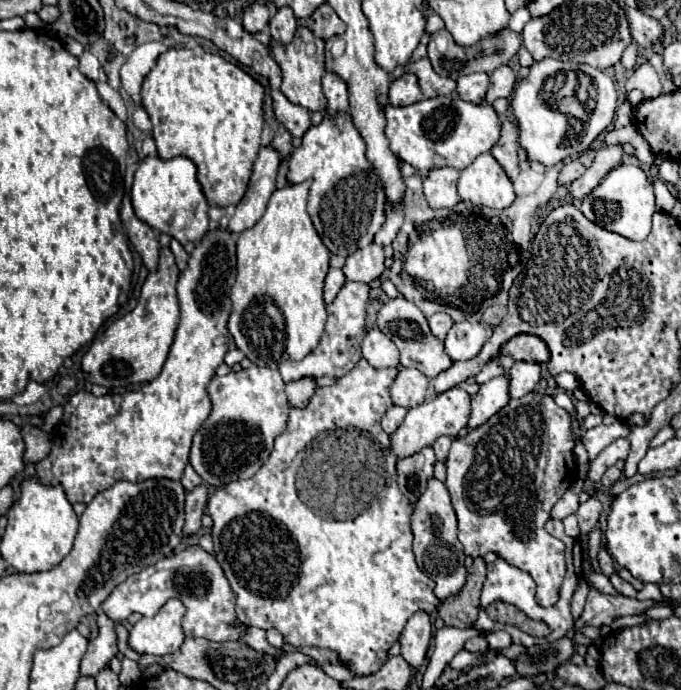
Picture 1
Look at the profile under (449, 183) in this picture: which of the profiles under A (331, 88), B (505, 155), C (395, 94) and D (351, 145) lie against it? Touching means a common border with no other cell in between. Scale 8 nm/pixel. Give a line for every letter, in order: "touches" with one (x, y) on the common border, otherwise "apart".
A: apart
B: apart
C: apart
D: apart

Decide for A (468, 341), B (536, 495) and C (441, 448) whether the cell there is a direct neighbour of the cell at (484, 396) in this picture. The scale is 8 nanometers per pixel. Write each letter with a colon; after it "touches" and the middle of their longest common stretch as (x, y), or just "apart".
A: apart
B: touches (491, 416)
C: apart

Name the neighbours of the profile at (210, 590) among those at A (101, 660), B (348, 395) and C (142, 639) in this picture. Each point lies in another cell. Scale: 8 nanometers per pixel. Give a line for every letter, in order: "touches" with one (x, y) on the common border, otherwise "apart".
A: touches (107, 615)
B: touches (231, 588)
C: touches (163, 605)

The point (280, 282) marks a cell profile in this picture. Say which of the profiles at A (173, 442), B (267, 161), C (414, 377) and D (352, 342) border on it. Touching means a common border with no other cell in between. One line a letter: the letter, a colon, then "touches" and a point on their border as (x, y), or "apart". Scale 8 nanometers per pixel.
A: touches (231, 289)
B: touches (260, 216)
C: apart
D: touches (314, 348)

